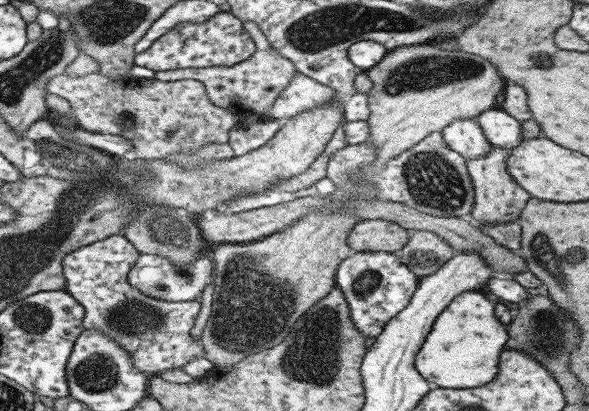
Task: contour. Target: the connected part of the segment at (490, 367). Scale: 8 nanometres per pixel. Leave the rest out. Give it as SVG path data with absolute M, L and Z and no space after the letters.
M466 292L436 317L416 355L414 368L429 382L431 390L478 388L498 374L498 356L504 352L508 337L506 325L495 317L495 303L480 292Z

